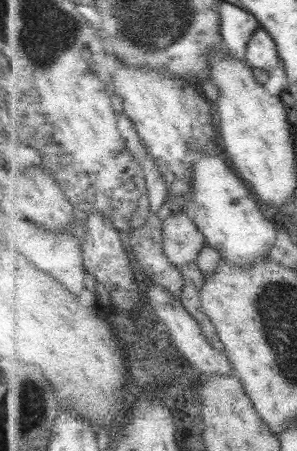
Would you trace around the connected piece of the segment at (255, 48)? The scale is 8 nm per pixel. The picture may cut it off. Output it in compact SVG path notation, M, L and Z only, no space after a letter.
M263 26L255 33L248 46L248 61L252 68L268 70L270 74L280 67L280 52L275 37Z

